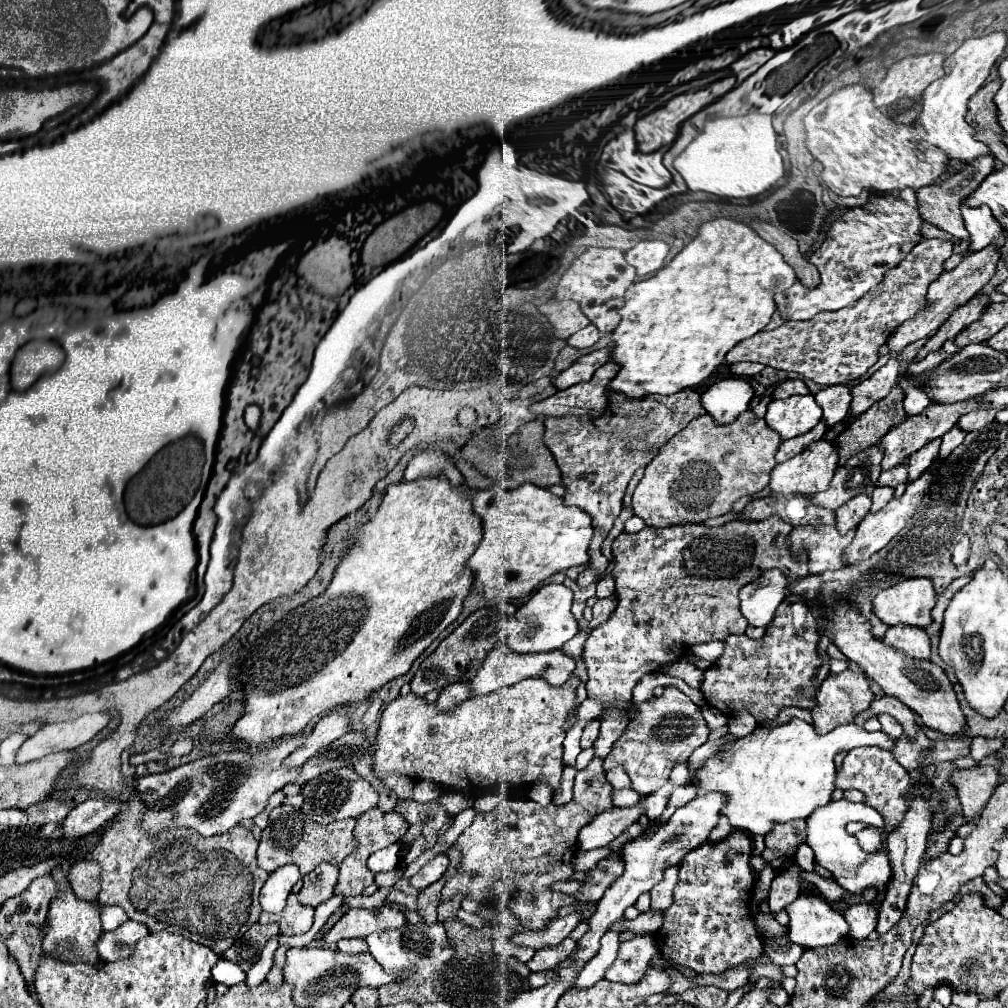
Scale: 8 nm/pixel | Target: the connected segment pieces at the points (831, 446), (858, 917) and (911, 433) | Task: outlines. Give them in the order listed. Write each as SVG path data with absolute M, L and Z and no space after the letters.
M818 440L814 444L810 444L802 454L792 456L790 460L786 460L784 464L776 464L772 470L772 478L770 478L770 488L772 488L772 496L790 496L790 494L814 494L820 490L826 490L834 470L838 466L838 450L834 442L828 440Z
M854 904L846 910L846 922L850 926L852 938L866 938L878 922L878 912L872 904Z
M978 396L976 398L970 398L970 400L960 400L960 402L954 402L954 404L930 404L924 408L924 412L916 414L916 416L908 416L900 426L894 426L884 438L882 438L882 448L884 448L884 460L882 460L882 468L888 470L888 468L894 468L902 462L906 462L910 458L910 454L914 454L916 450L920 450L926 442L930 442L932 438L940 438L942 434L946 434L962 414L970 412L970 410L976 410L976 408L984 408L988 406L988 402L980 400Z

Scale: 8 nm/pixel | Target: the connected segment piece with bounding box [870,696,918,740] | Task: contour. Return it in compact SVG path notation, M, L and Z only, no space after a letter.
M882 696L882 698L874 698L872 704L870 704L870 710L874 714L890 714L892 718L896 718L900 722L900 726L904 728L904 736L908 736L910 740L916 736L916 730L918 730L918 718L916 714L906 706L902 704L900 700L892 698L892 696Z

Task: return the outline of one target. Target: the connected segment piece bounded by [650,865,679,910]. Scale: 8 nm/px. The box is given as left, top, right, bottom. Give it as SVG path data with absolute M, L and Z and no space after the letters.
M670 866L664 871L662 882L658 882L652 890L650 890L650 898L652 898L652 908L656 910L666 910L672 904L672 890L676 886L678 880L679 866Z

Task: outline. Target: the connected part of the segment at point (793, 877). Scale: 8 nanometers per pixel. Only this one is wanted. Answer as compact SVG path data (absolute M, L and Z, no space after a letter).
M790 862L786 870L782 870L774 880L772 880L772 890L768 896L768 906L770 914L776 914L784 910L790 902L798 898L800 892L800 872L802 868L796 862Z

